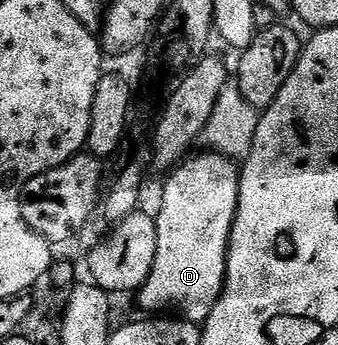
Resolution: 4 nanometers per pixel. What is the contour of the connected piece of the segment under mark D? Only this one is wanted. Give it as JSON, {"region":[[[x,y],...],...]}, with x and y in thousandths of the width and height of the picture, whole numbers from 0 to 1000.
{"region":[[[636,435],[595,438],[595,452],[559,449],[530,481],[509,490],[497,522],[485,533],[485,559],[473,568],[473,617],[459,617],[456,635],[467,667],[467,725],[456,748],[456,771],[444,806],[426,820],[426,832],[411,838],[414,881],[429,893],[429,907],[473,910],[482,893],[500,893],[500,907],[518,910],[530,925],[556,928],[565,939],[592,945],[615,925],[627,893],[651,870],[651,855],[663,846],[663,797],[675,768],[675,693],[686,675],[686,646],[698,629],[698,600],[704,597],[704,562],[710,559],[710,487],[701,467],[683,464],[675,452],[660,452],[654,441]]]}

